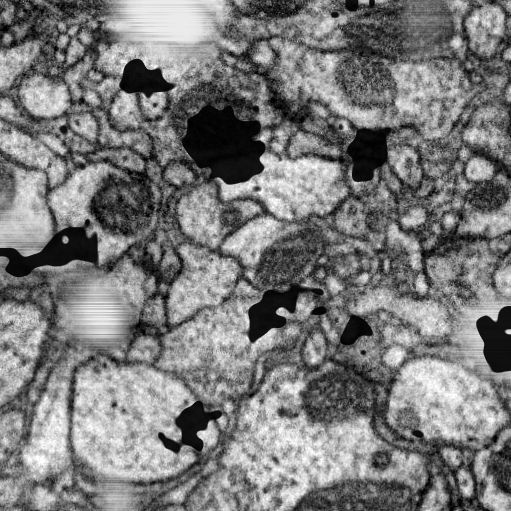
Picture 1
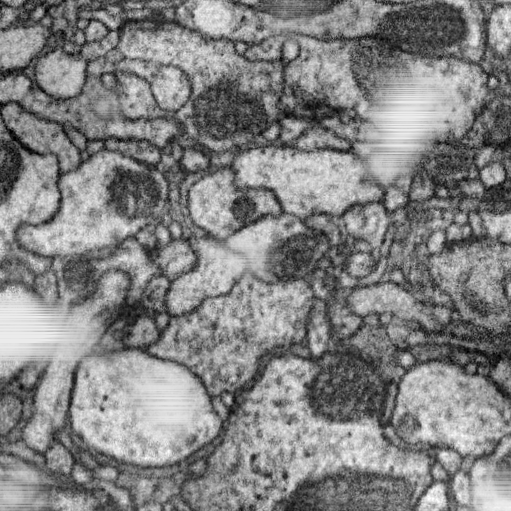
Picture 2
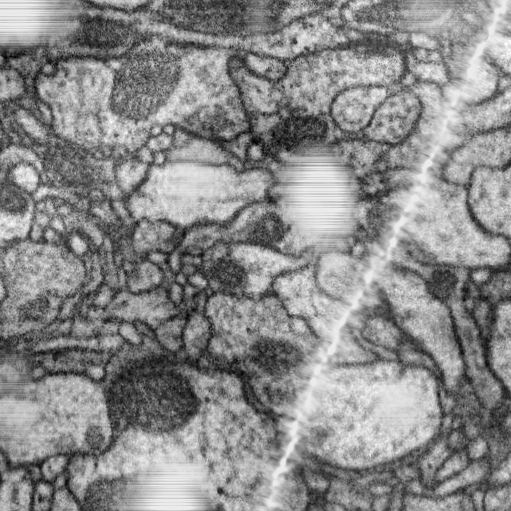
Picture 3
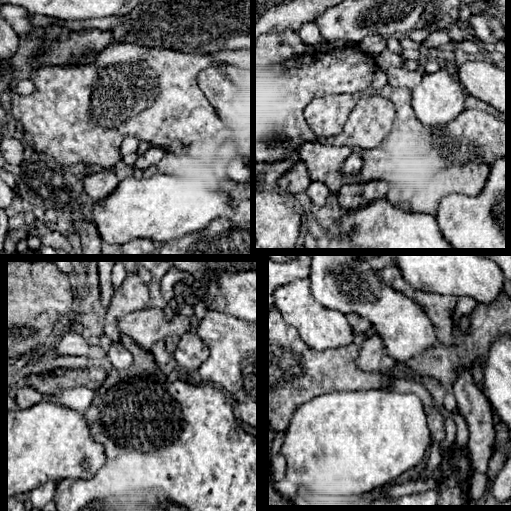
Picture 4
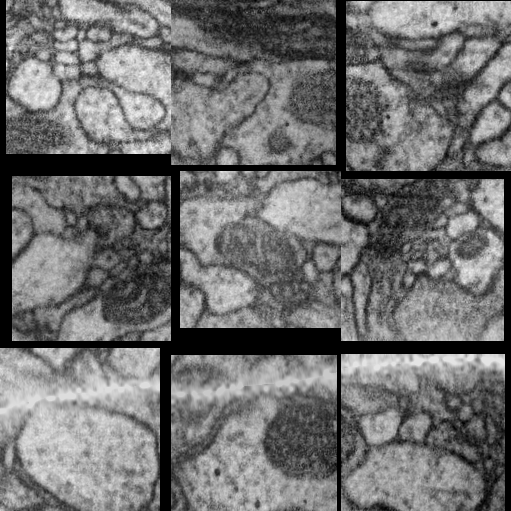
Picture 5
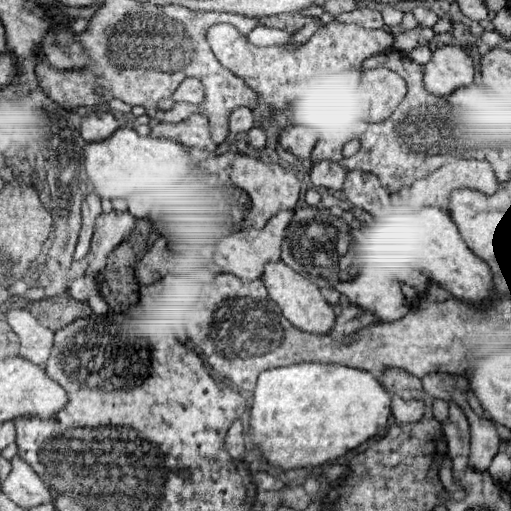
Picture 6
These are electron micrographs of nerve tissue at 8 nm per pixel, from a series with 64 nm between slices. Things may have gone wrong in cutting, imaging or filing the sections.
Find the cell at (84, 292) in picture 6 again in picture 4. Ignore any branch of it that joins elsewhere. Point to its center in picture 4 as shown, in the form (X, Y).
(71, 344)

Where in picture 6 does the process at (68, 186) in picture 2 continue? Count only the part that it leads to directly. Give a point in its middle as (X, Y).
(430, 242)

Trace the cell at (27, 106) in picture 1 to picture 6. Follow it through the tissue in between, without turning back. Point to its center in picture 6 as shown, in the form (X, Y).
(451, 67)

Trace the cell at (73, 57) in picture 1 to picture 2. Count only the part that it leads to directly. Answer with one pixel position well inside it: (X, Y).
(95, 31)

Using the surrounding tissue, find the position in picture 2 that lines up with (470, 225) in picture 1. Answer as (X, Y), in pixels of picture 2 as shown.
(480, 229)

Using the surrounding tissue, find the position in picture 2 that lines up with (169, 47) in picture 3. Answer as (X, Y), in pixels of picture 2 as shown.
(357, 35)

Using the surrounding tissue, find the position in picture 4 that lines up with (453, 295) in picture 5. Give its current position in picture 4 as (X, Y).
(12, 270)

